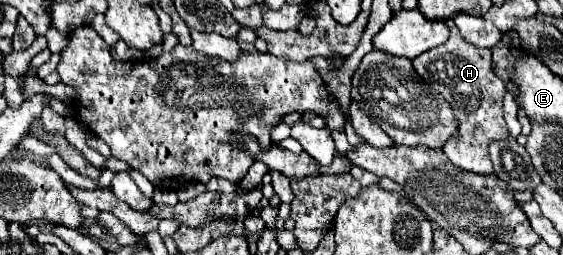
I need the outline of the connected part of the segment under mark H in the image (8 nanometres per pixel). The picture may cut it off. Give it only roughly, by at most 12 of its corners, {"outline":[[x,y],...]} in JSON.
{"outline":[[451,28],[413,66],[459,118],[443,146],[465,172],[493,176],[489,144],[509,134],[491,50]]}

